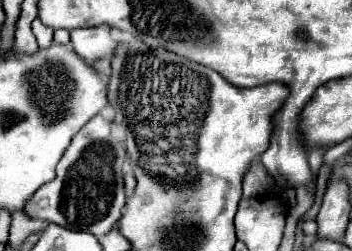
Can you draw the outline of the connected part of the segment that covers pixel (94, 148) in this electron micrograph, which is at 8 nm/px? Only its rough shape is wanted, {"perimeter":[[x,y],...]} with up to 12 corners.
{"perimeter":[[93,117],[57,177],[27,203],[33,219],[105,235],[125,205],[125,147]]}

